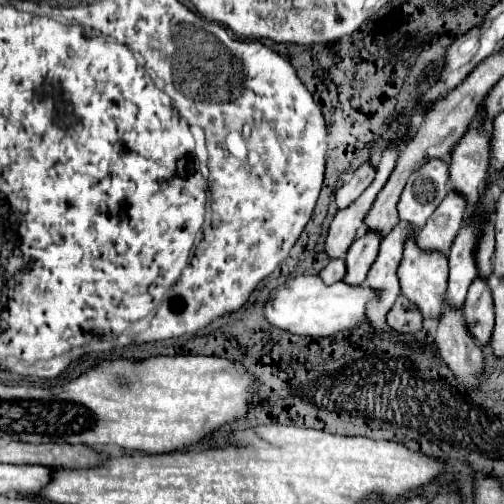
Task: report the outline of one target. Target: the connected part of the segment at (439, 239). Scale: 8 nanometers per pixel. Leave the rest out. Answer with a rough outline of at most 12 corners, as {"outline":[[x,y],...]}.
{"outline":[[449,191],[417,247],[445,255],[465,221],[463,195]]}

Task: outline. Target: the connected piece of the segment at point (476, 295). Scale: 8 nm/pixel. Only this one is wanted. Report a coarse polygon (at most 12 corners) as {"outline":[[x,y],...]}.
{"outline":[[485,279],[471,283],[463,315],[481,345],[495,327],[493,295]]}

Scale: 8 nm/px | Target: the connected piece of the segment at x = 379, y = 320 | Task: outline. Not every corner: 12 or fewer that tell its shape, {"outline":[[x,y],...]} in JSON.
{"outline":[[399,221],[381,241],[367,283],[379,291],[367,319],[391,333],[385,313],[401,291],[397,267],[413,225]]}

